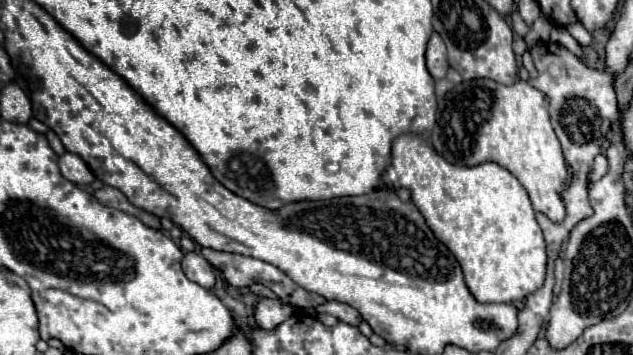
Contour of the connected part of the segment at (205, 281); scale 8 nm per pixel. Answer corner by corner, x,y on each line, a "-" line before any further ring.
186,253
182,259
182,271
186,273
186,277
206,289
214,287
216,275
214,275
214,267
200,255
200,253

